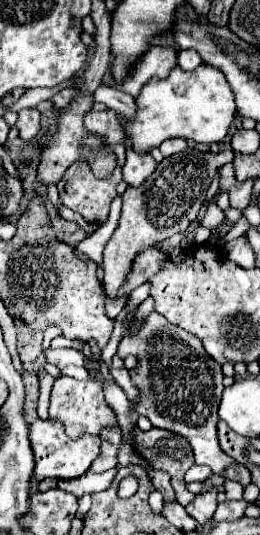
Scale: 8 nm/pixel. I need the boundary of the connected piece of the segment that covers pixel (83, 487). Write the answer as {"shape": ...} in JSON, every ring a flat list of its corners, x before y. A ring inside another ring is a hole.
{"shape":[[112,468,112,470,106,470,104,474,94,474,94,472,86,472,84,476,80,476,78,480,64,480,64,482,58,482,58,488,66,490,66,492,72,492,76,494,78,498,82,494,94,494,94,492,102,492,104,488,108,488,116,476,116,470,118,468]]}

